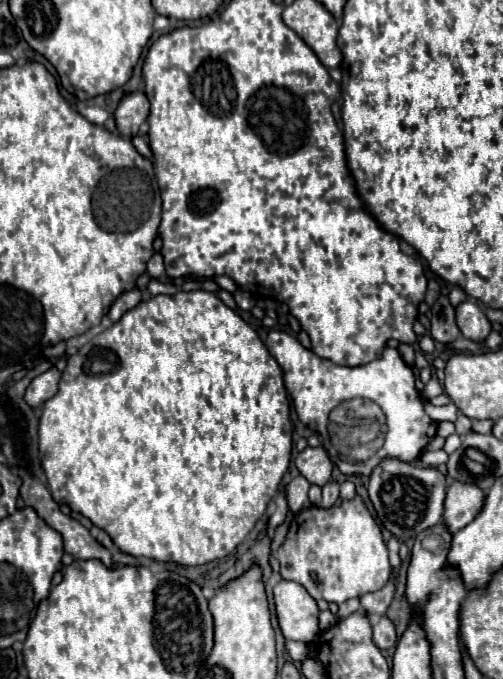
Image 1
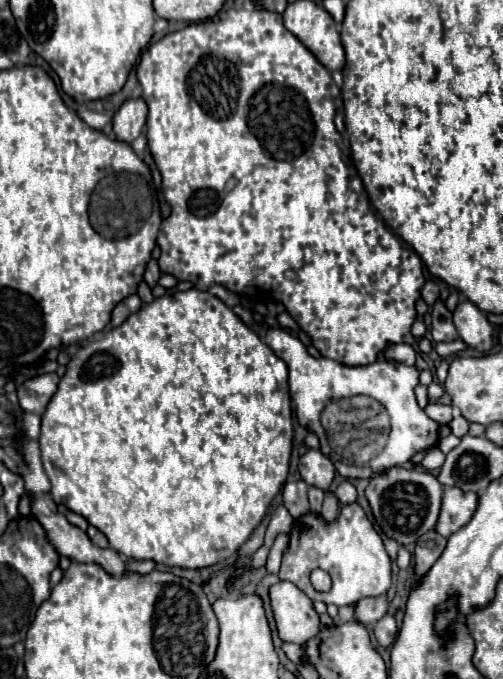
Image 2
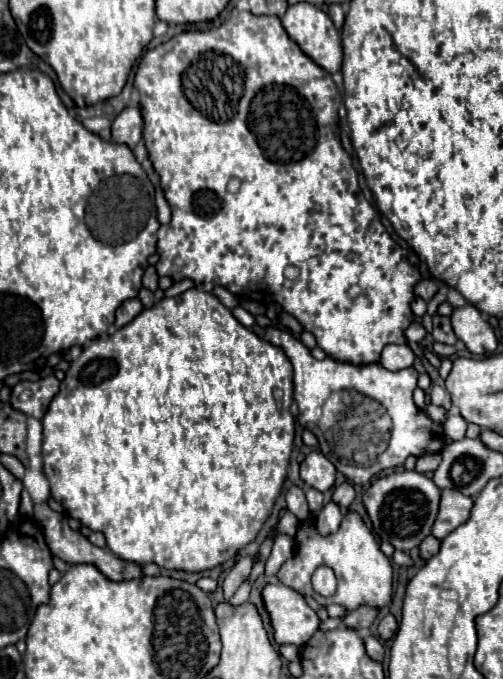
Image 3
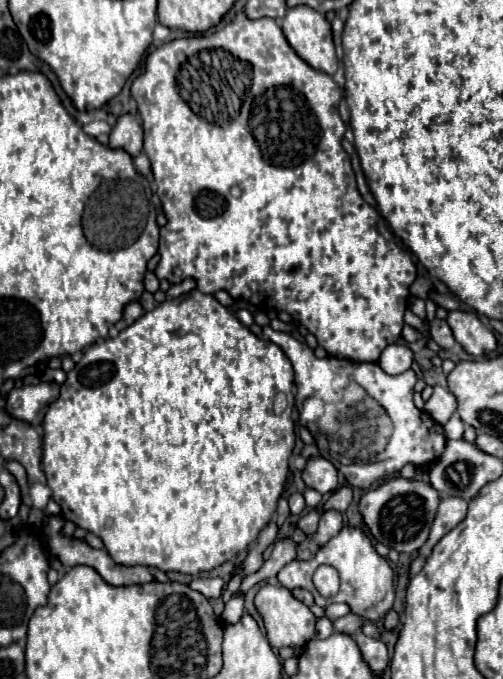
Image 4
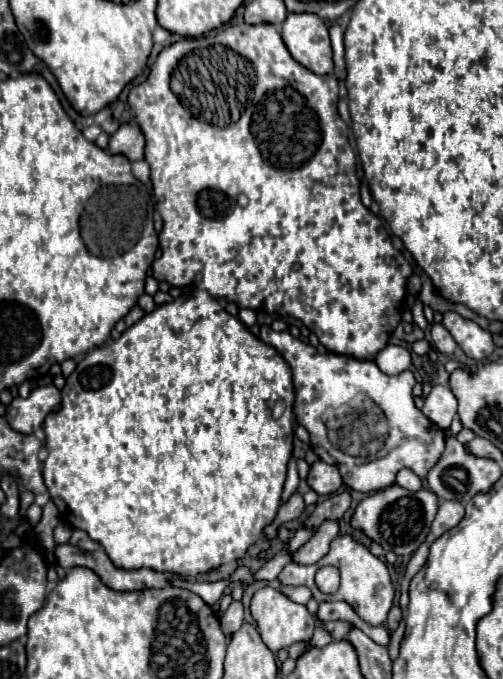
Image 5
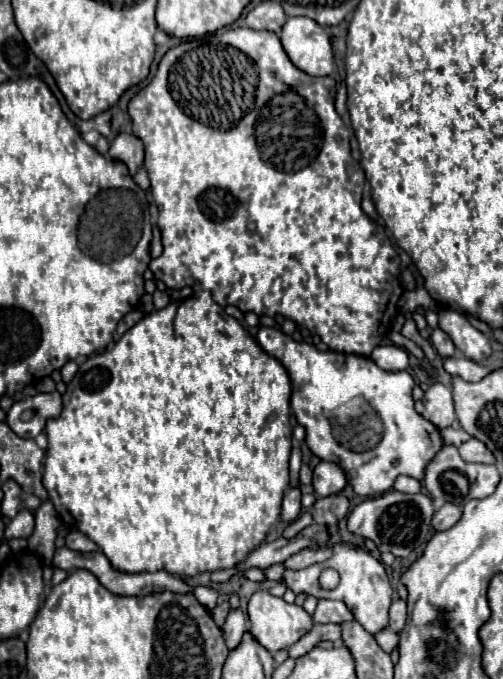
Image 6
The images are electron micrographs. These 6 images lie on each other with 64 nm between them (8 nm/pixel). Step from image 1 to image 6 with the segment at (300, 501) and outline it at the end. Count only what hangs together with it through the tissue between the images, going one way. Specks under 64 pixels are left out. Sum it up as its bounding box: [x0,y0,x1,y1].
[280,488,302,522]

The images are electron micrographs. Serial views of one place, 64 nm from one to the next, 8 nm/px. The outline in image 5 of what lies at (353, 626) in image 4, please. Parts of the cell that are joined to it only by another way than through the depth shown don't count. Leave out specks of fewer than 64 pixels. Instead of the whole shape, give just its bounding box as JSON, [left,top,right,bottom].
[324,620,352,640]

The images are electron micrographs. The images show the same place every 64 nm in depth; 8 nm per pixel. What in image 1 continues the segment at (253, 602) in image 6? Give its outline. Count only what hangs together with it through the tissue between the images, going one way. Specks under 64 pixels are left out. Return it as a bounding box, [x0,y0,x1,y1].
[274,580,320,642]

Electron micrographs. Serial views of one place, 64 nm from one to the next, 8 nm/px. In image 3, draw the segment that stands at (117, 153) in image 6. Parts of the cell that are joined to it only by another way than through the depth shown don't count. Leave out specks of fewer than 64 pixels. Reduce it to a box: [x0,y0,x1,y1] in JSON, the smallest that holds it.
[112,106,144,148]

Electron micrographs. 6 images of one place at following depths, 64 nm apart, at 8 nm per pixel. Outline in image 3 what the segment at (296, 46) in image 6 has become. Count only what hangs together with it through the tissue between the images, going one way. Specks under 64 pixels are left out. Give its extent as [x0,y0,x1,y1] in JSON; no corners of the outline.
[282,4,342,74]

